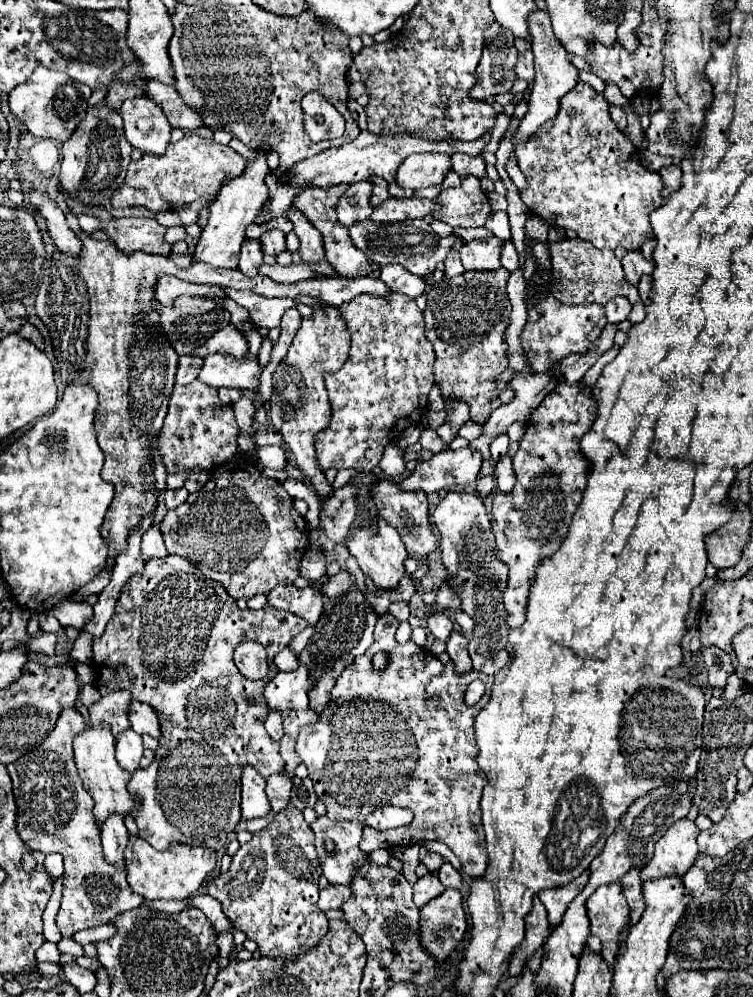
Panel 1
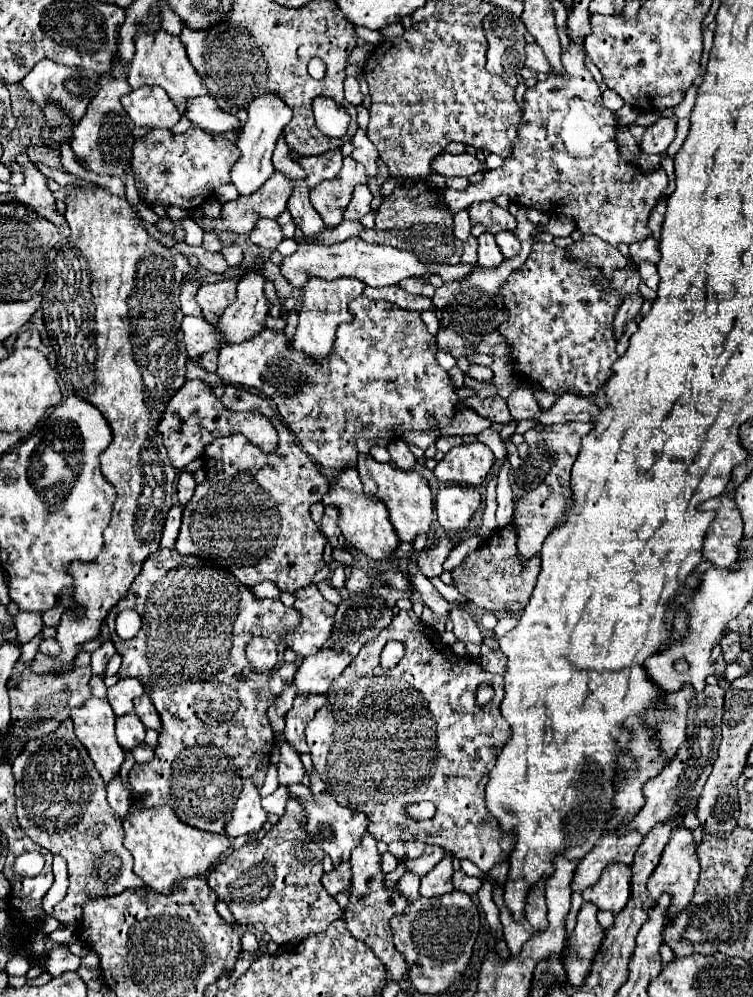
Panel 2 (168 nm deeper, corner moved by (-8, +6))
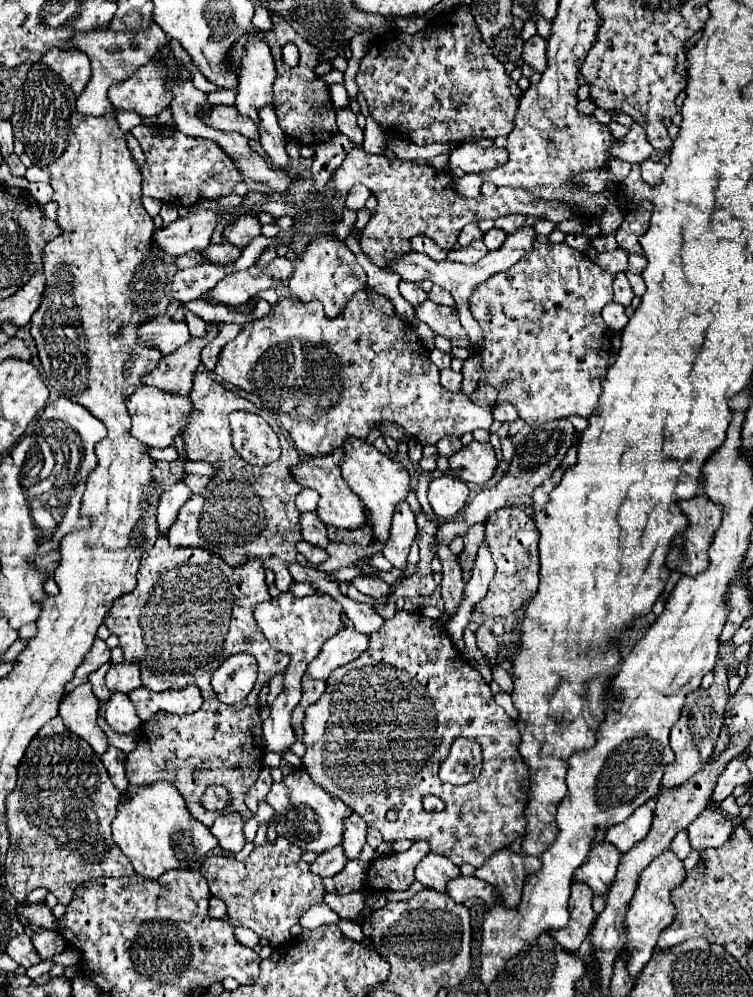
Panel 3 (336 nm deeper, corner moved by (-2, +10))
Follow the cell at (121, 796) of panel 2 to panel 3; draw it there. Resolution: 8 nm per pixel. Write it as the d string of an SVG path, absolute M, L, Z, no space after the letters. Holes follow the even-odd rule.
M109 747L105 751L105 755L101 755L101 761L103 761L103 765L105 765L107 773L109 773L109 779L117 787L119 793L125 793L127 787L129 787L127 777L125 777L125 765L123 765L125 757L127 755L121 749L115 749L115 747Z

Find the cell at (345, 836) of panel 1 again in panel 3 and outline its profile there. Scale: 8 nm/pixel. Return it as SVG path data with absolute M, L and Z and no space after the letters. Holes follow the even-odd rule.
M305 769L293 771L283 777L281 783L273 783L265 801L275 809L273 819L277 821L277 833L285 835L291 843L303 851L325 853L335 845L341 845L345 833L345 819L353 813L341 799L331 797L325 789L317 787Z

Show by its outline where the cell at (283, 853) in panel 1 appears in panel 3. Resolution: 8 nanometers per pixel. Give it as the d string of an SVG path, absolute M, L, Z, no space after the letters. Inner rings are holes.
M281 835L273 843L267 841L265 845L255 847L245 861L209 855L201 865L201 873L209 881L211 895L225 901L229 923L233 927L249 927L259 937L269 939L273 947L285 945L291 939L289 929L297 919L311 905L323 903L327 895L323 879L311 873L309 863L303 861L301 849Z

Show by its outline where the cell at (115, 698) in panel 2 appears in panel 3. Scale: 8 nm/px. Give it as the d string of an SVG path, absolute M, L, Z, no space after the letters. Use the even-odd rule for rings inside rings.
M121 663L111 665L107 673L107 687L111 693L129 693L137 687L141 687L141 675L139 667L135 663Z

